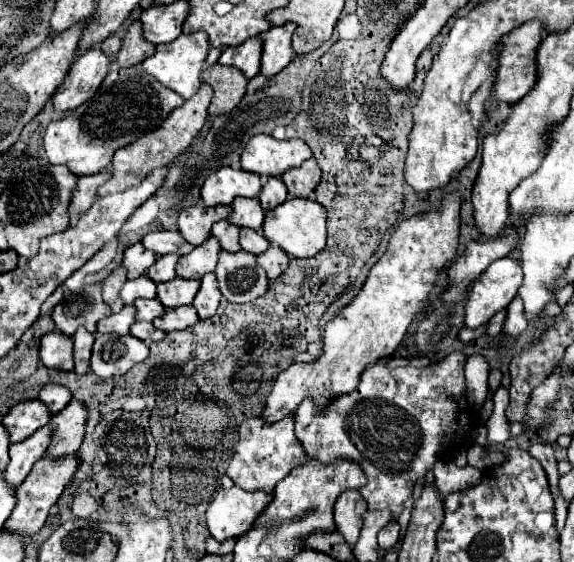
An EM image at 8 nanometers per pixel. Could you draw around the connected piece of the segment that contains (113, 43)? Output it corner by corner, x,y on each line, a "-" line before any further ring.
113,33
109,35
103,43
101,43
101,49
105,49
105,53
109,53
109,57
115,57
121,49
121,43
123,43
123,37
121,33

